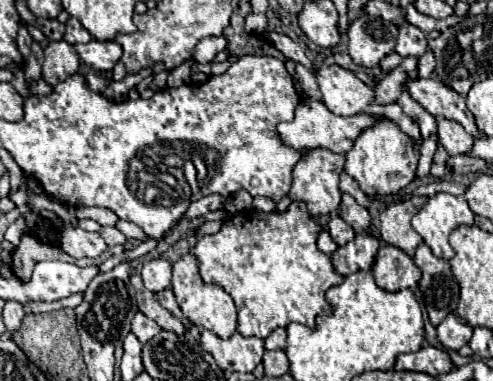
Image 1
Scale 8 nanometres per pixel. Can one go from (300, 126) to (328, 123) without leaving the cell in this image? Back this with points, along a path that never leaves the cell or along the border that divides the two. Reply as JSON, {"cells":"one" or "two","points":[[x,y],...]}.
{"cells":"one","points":[[306,120]]}

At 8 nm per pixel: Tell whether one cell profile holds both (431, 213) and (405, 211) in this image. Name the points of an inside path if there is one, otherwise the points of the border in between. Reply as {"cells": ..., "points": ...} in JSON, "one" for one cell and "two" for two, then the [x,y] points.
{"cells":"two","points":[[423,243],[420,234],[412,228],[412,218],[427,204],[429,197]]}

